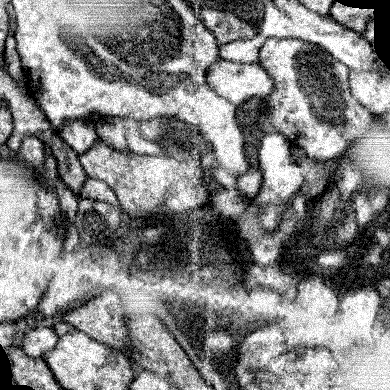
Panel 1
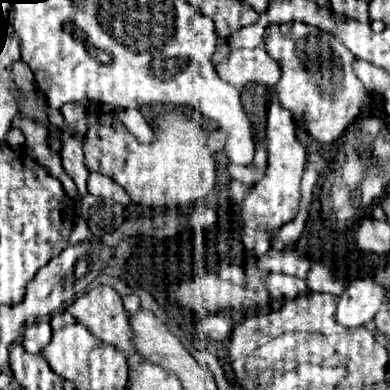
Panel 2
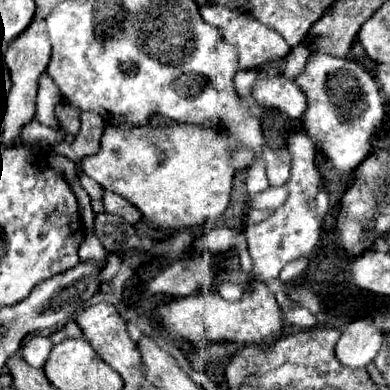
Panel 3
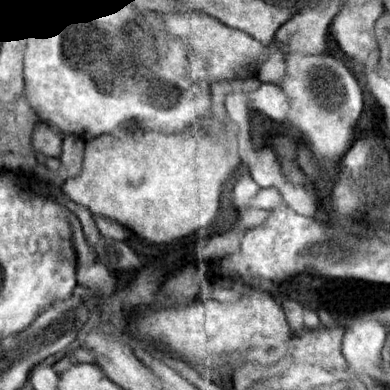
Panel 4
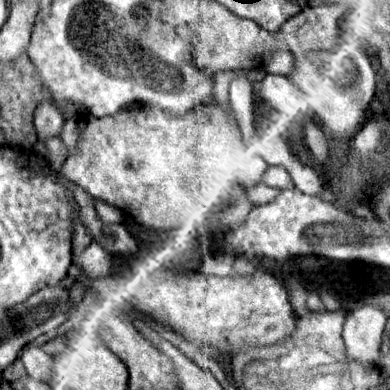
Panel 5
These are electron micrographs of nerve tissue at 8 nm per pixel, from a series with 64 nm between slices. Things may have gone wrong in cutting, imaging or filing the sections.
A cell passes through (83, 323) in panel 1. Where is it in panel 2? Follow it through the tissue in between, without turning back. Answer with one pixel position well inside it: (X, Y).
(100, 311)

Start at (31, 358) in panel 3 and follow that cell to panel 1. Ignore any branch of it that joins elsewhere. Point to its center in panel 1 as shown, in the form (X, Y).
(38, 340)

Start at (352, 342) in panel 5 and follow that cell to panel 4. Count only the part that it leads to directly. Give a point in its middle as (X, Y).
(362, 342)

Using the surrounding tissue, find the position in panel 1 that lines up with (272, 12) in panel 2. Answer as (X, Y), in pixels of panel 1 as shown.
(274, 26)

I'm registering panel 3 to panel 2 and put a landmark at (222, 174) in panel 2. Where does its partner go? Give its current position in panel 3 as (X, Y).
(234, 199)

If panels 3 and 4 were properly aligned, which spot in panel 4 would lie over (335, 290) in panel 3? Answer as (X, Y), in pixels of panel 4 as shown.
(333, 285)

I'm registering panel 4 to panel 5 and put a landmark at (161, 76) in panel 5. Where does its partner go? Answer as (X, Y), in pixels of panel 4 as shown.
(156, 91)

